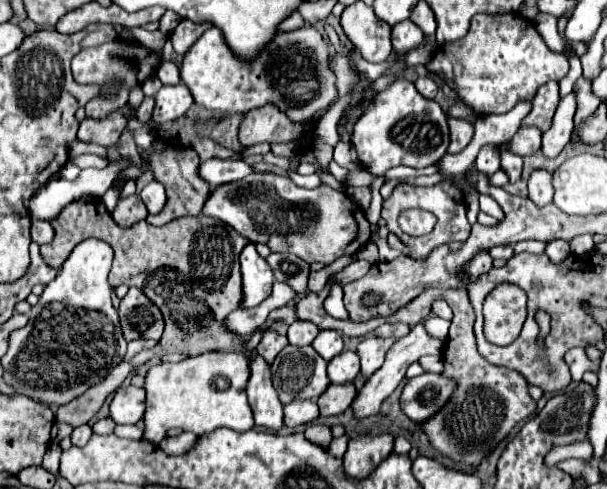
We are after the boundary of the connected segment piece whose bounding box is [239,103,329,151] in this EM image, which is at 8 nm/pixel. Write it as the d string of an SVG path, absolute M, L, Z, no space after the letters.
M273 103L263 105L255 111L249 111L245 115L245 121L239 127L239 141L245 147L257 145L257 143L295 143L301 151L309 149L313 143L313 131L319 119L329 111L325 107L323 111L317 111L311 119L305 123L293 123L279 107Z

